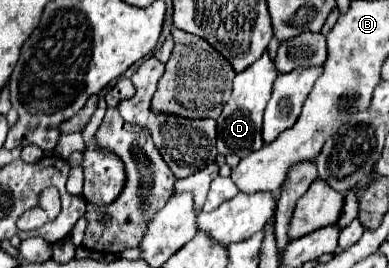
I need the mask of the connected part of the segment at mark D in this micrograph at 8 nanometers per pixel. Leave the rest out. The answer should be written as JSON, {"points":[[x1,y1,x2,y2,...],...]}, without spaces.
{"points":[[263,52,263,56,253,62,249,68,245,68,243,72,239,72,233,80,233,94,229,98,229,102,223,106,221,116,217,118,217,150,219,154,227,156,227,154,237,154,239,158,263,148,263,136,261,136,261,128,263,128,263,110,265,104,269,102,271,96,271,88,275,78,279,76,275,62,271,60,269,52]]}

